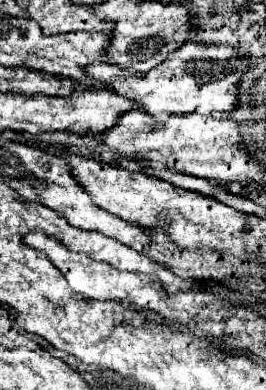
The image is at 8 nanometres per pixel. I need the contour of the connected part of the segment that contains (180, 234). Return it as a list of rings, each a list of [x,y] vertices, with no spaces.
[[[63,154],[63,158],[67,160],[67,164],[71,168],[71,176],[77,178],[77,184],[81,184],[83,190],[87,190],[87,194],[93,198],[93,202],[97,202],[103,210],[123,218],[125,222],[135,224],[135,226],[143,226],[143,228],[162,230],[166,236],[183,249],[217,248],[217,250],[223,250],[223,253],[234,256],[245,253],[245,240],[237,238],[239,210],[235,210],[231,206],[225,206],[225,204],[217,202],[215,198],[207,198],[203,194],[177,188],[177,186],[173,186],[165,180],[143,174],[139,170],[127,170],[119,164],[109,164],[109,162],[101,162],[101,160],[93,160],[93,158],[83,158],[79,154]]]

